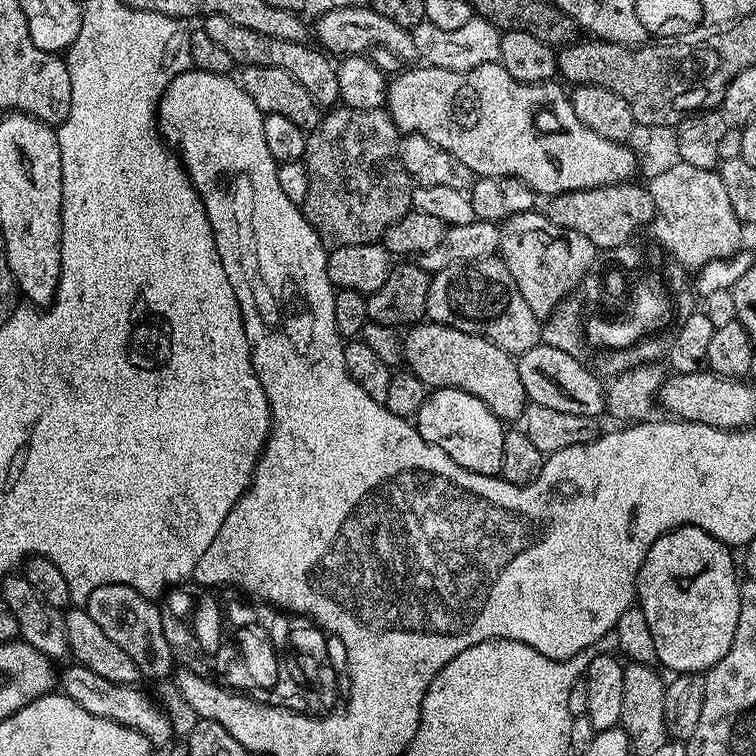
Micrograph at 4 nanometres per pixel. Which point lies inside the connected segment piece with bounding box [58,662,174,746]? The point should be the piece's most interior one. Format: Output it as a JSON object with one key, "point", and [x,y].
{"point":[127,704]}

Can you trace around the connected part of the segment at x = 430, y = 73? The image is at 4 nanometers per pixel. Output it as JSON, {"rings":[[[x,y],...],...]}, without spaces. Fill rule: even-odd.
{"rings":[[[498,62],[483,64],[474,70],[466,70],[465,72],[429,68],[427,66],[419,67],[412,68],[409,72],[403,72],[403,70],[397,71],[389,79],[386,111],[391,114],[393,122],[401,133],[417,132],[418,134],[422,134],[422,138],[430,138],[430,142],[434,142],[434,146],[442,146],[442,150],[446,150],[446,154],[454,154],[454,158],[458,158],[458,162],[466,165],[477,177],[516,176],[518,179],[523,180],[525,184],[531,186],[533,192],[544,198],[560,196],[563,192],[580,192],[584,188],[603,188],[605,184],[623,184],[635,177],[632,175],[636,172],[637,153],[627,143],[607,140],[606,138],[602,138],[602,134],[594,134],[594,130],[586,127],[578,118],[578,114],[574,114],[574,106],[572,105],[569,93],[567,91],[563,92],[556,85],[556,82],[523,84],[514,78],[510,78],[508,71]]]}

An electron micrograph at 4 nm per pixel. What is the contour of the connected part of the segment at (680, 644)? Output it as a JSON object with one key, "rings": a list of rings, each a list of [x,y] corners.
{"rings":[[[675,528],[650,546],[636,578],[638,607],[646,614],[650,634],[654,638],[657,661],[669,668],[669,673],[707,673],[730,650],[734,642],[734,630],[738,626],[741,581],[736,580],[736,568],[732,565],[729,545],[714,539],[701,528]]]}

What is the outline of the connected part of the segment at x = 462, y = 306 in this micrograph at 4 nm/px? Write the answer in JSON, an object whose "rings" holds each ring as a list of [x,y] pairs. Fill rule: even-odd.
{"rings":[[[485,258],[475,262],[452,262],[444,267],[448,268],[442,269],[440,273],[432,276],[430,294],[426,298],[427,319],[431,323],[445,324],[454,330],[484,336],[494,346],[513,354],[525,352],[541,343],[541,321],[534,314],[534,310],[530,310],[530,306],[526,306],[526,298],[522,298],[522,294],[518,294],[518,286],[503,260]]]}

